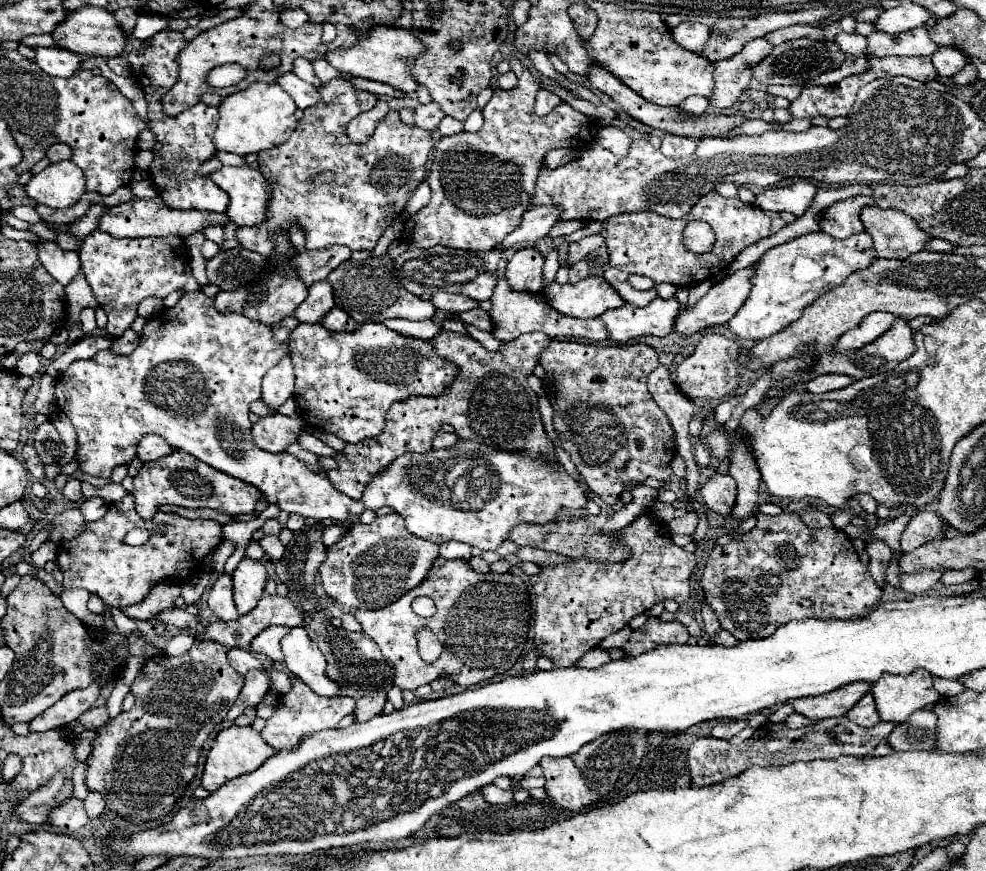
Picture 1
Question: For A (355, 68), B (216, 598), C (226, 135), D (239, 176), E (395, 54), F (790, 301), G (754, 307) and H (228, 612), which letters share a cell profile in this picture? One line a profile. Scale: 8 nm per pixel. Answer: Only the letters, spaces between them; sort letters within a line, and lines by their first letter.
A E
B H
C
D
F G

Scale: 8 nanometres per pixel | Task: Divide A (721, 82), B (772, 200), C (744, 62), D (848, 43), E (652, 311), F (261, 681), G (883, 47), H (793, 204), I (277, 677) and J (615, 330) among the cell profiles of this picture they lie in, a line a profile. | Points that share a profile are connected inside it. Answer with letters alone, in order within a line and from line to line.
A C
B H
D
E J
F
G
I

